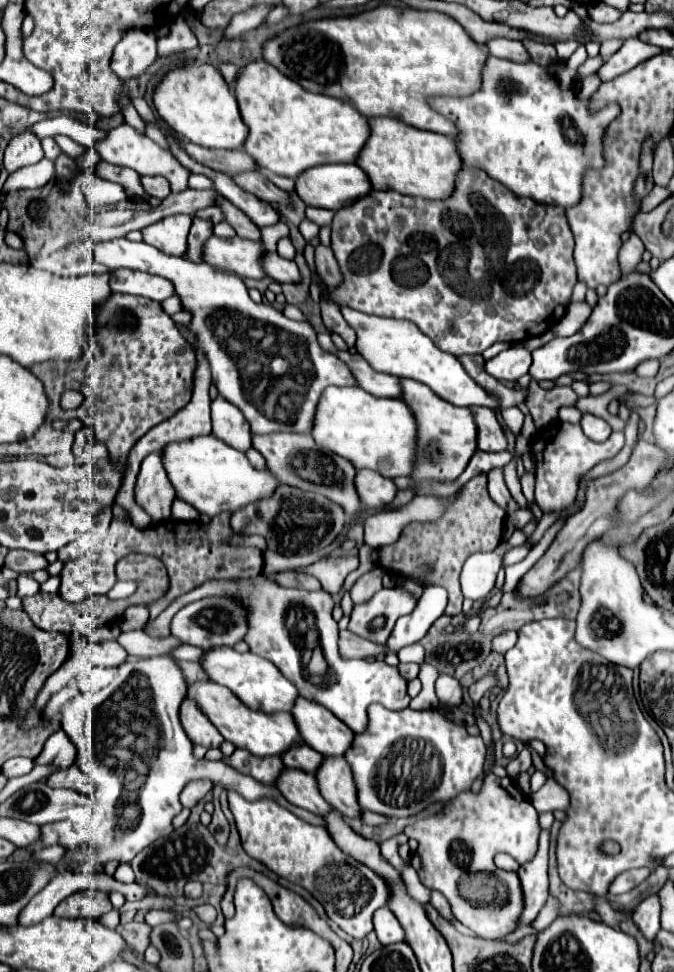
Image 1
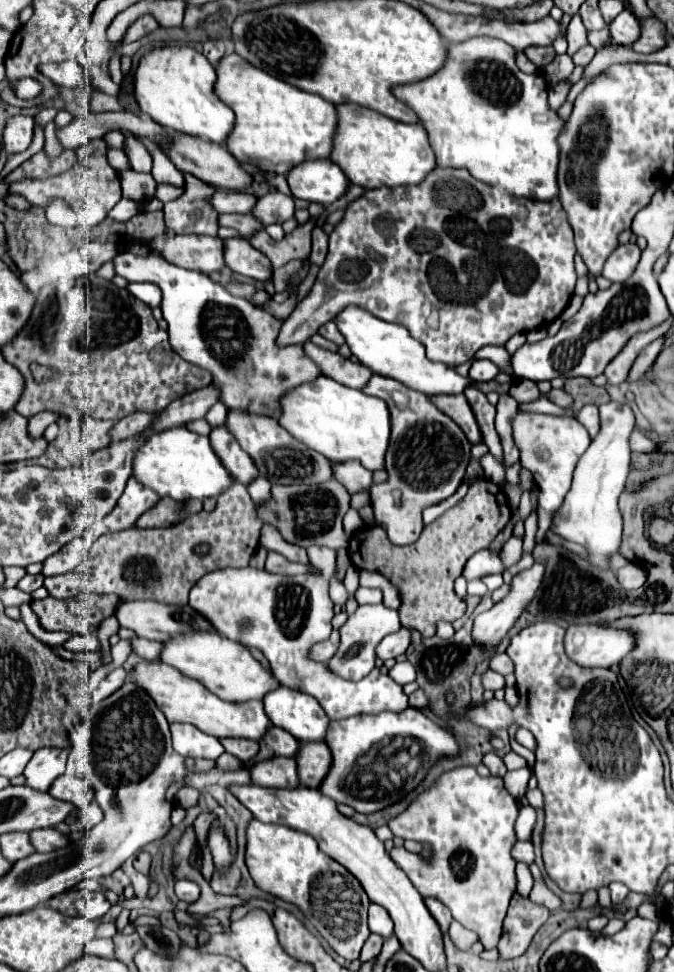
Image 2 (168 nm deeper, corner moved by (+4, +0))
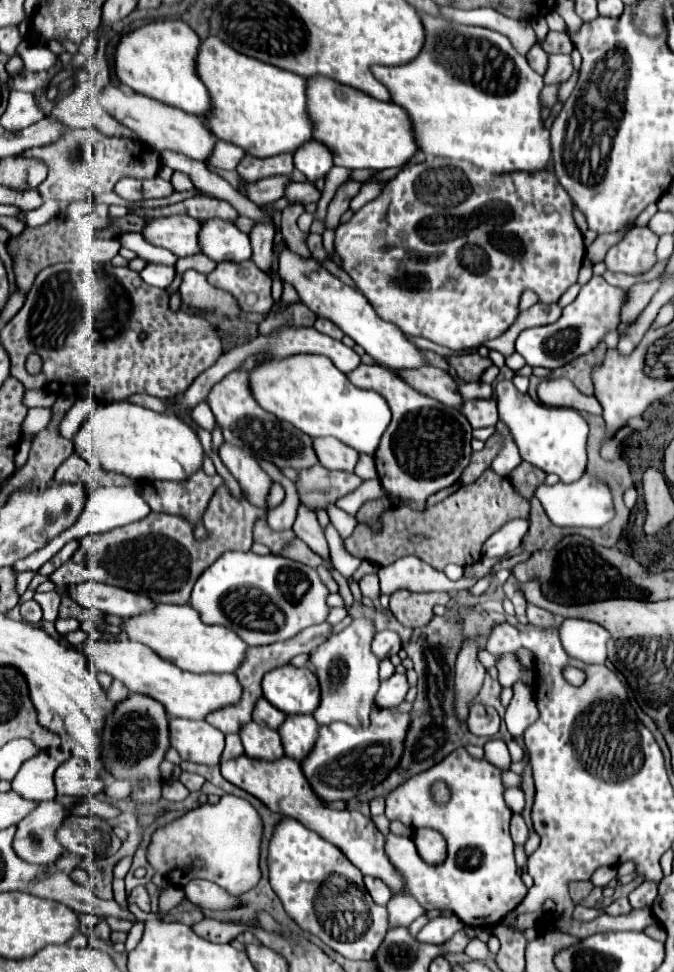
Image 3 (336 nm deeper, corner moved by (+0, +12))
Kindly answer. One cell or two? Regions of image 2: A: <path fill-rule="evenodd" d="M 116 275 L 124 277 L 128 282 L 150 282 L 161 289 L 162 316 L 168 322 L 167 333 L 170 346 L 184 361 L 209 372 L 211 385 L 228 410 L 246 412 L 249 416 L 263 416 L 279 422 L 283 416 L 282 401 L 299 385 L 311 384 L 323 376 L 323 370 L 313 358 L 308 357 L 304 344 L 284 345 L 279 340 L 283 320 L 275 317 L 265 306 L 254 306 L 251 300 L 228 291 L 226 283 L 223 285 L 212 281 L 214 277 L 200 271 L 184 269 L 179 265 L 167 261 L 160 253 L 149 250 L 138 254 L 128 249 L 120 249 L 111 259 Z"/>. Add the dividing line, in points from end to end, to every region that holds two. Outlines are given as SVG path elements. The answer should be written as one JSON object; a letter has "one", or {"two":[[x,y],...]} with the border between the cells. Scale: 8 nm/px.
{"A":"one"}

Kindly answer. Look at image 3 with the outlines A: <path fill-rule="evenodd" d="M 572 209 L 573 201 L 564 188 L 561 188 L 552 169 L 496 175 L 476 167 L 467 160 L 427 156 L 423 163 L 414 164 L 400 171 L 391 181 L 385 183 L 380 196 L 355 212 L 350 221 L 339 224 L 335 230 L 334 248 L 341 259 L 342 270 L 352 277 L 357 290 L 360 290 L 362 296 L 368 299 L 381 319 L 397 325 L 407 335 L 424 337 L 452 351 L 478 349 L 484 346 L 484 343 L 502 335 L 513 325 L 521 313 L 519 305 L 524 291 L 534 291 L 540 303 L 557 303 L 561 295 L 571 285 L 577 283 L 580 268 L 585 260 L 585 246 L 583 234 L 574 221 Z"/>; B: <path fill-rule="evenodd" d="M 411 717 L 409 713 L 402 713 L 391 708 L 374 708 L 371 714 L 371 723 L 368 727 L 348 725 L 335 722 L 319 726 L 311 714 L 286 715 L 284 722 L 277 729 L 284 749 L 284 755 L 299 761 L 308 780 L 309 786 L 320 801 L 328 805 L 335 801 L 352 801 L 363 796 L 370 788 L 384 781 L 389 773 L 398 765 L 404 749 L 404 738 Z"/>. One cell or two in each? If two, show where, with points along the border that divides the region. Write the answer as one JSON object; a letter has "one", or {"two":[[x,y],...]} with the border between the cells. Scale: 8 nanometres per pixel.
{"A":"one","B":{"two":[[319,726],[316,731],[314,744],[299,762]]}}

